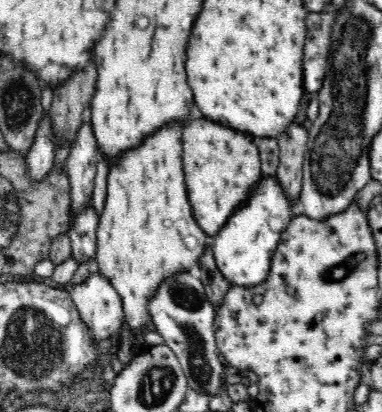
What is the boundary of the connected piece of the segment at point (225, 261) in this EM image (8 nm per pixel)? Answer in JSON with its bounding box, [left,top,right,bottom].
[209,176,296,286]

